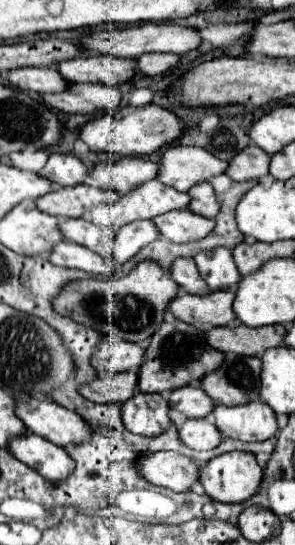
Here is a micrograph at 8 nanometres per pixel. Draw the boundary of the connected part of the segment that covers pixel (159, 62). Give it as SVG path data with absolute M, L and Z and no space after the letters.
M144 54L138 58L138 66L148 76L158 76L168 72L170 68L178 66L180 56L176 54Z

